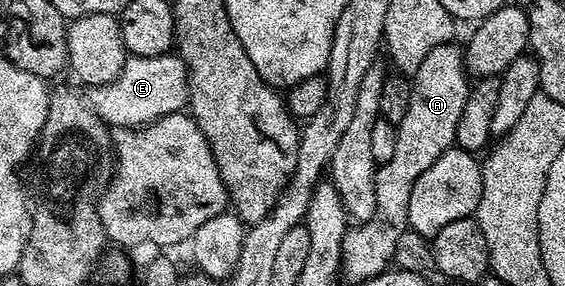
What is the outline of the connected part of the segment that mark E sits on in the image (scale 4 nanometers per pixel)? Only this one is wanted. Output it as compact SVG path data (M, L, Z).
M173 52L155 57L127 56L124 67L120 75L116 75L116 79L112 79L107 85L93 86L89 93L90 108L107 126L151 125L164 115L172 115L187 108L186 65Z

